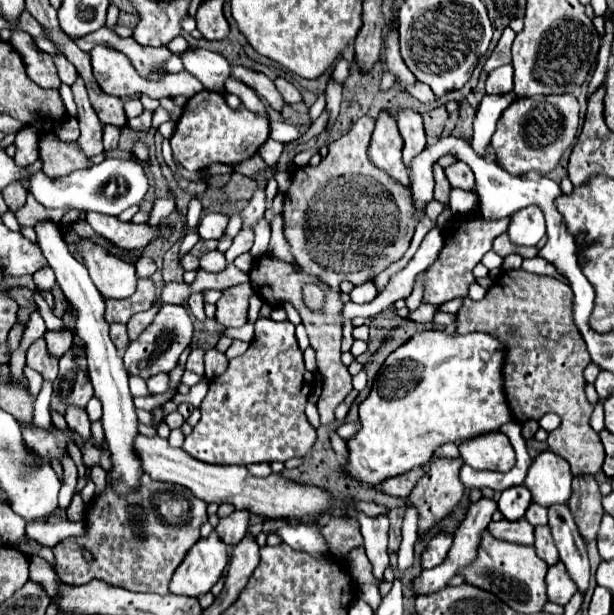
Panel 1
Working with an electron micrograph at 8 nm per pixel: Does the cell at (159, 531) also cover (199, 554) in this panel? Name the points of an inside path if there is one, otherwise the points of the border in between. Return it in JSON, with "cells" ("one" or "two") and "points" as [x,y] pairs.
{"cells":"two","points":[[171,594],[170,583],[174,571],[176,571],[182,559],[194,546],[194,543],[201,538]]}

